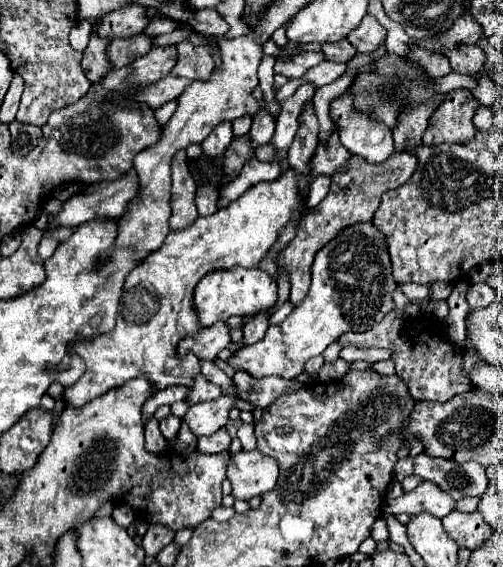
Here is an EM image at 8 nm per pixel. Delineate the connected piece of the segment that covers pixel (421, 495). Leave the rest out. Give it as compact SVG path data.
M422 482L420 486L416 486L412 492L402 494L396 500L386 500L384 510L390 514L420 514L420 512L428 512L436 518L444 518L446 514L450 514L456 506L456 500L450 498L444 490L440 490L434 482Z

